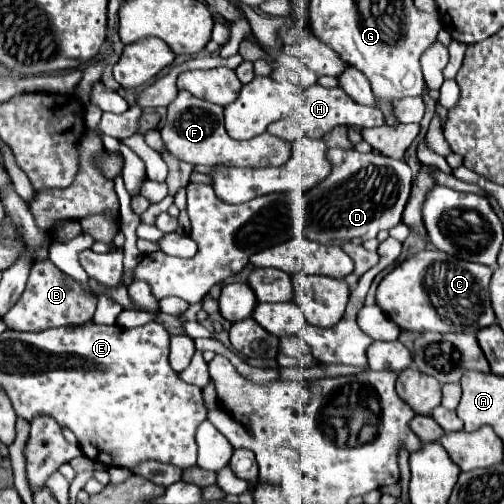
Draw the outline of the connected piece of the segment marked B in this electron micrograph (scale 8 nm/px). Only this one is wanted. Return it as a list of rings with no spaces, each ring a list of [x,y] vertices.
[[[43,259],[33,263],[25,291],[19,301],[3,315],[3,323],[13,331],[45,331],[63,325],[83,325],[93,319],[97,301],[99,297],[87,293],[77,279],[57,269],[51,259]]]

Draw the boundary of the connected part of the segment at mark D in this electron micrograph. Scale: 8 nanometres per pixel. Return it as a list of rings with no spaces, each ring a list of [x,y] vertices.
[[[329,149],[331,173],[313,189],[315,225],[307,227],[307,237],[317,243],[351,241],[363,243],[377,237],[379,231],[389,231],[401,223],[403,209],[409,199],[413,173],[401,159],[383,153],[359,153],[351,149]]]

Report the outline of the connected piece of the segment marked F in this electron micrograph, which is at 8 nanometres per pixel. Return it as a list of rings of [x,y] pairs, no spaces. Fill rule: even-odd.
[[[179,91],[175,101],[167,107],[167,117],[161,127],[161,137],[165,149],[173,157],[191,165],[231,163],[237,167],[279,166],[291,155],[291,145],[269,133],[261,133],[249,141],[231,139],[223,127],[223,107],[197,99],[189,91]]]

